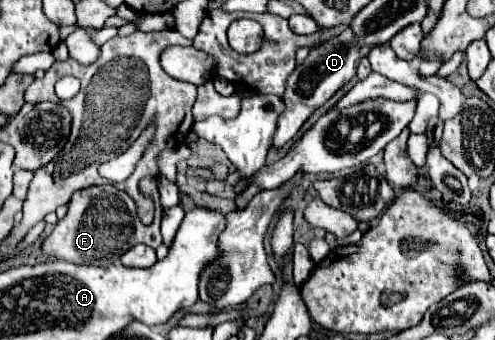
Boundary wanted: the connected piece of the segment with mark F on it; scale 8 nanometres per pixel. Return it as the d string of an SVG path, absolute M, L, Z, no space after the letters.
M142 178L140 192L154 200L152 224L144 224L138 216L134 198L130 198L126 192L118 190L112 184L90 186L74 192L68 202L68 214L62 220L58 220L54 232L42 242L42 252L52 258L74 262L74 264L110 266L110 264L116 264L120 256L136 244L158 248L162 244L162 234L160 234L162 206L158 200L158 180Z

